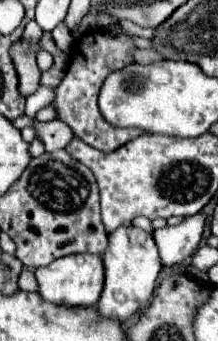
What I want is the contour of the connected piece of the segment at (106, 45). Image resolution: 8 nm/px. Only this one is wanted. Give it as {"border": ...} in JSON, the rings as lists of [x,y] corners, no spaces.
{"border":[[[94,29],[86,35],[82,35],[76,45],[76,51],[70,51],[70,63],[66,69],[66,75],[62,83],[54,89],[56,91],[56,109],[58,109],[58,119],[62,119],[66,125],[72,127],[72,131],[82,139],[86,145],[100,149],[100,151],[116,151],[130,139],[136,139],[138,135],[144,135],[142,129],[118,129],[110,127],[110,123],[100,115],[98,109],[98,95],[100,87],[106,81],[106,77],[118,69],[124,69],[126,65],[134,63],[132,51],[136,49],[134,41],[126,33],[114,33],[114,31],[102,31]]]}

